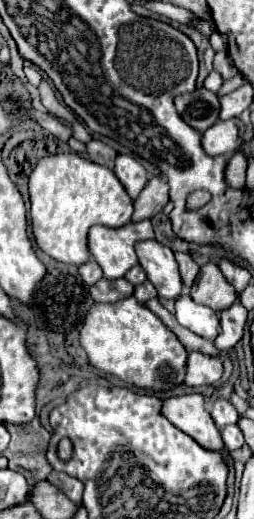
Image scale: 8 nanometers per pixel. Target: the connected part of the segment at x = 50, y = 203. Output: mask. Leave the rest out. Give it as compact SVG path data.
M56 153L50 157L42 157L28 179L30 189L30 227L34 241L38 249L42 249L48 257L60 261L60 263L72 263L82 265L88 261L88 249L86 249L86 235L92 225L108 225L108 227L122 227L126 221L132 219L132 199L128 197L124 185L118 181L118 177L98 163L92 163L90 159L84 159L78 153Z

